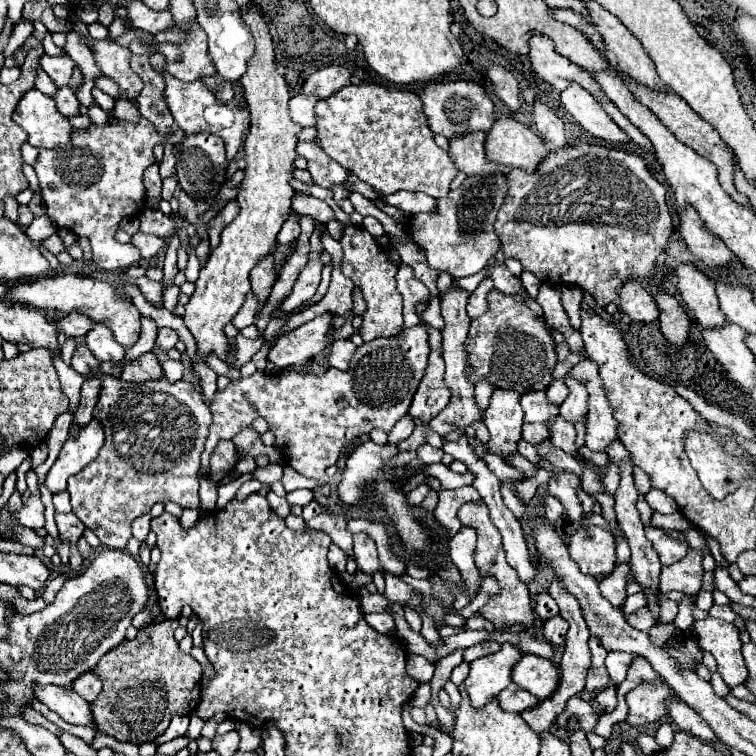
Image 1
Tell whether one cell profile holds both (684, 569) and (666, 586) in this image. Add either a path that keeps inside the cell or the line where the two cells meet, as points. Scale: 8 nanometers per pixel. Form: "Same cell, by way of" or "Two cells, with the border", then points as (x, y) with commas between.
Same cell, by way of (672, 576)

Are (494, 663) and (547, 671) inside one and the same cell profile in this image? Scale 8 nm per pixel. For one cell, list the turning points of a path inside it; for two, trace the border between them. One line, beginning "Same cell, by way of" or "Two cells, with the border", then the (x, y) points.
Two cells, with the border (513, 683), (513, 666), (517, 664), (519, 660), (521, 660), (524, 653)

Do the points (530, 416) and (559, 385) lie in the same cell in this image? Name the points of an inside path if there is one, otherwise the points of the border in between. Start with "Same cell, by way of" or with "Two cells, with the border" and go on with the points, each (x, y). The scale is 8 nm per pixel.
Two cells, with the border (545, 392), (547, 398), (549, 399), (549, 402), (556, 404), (560, 407)

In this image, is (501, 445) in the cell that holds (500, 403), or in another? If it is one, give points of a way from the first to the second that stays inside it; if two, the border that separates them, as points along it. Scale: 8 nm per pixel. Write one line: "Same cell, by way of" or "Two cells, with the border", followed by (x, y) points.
Same cell, by way of (500, 439)

